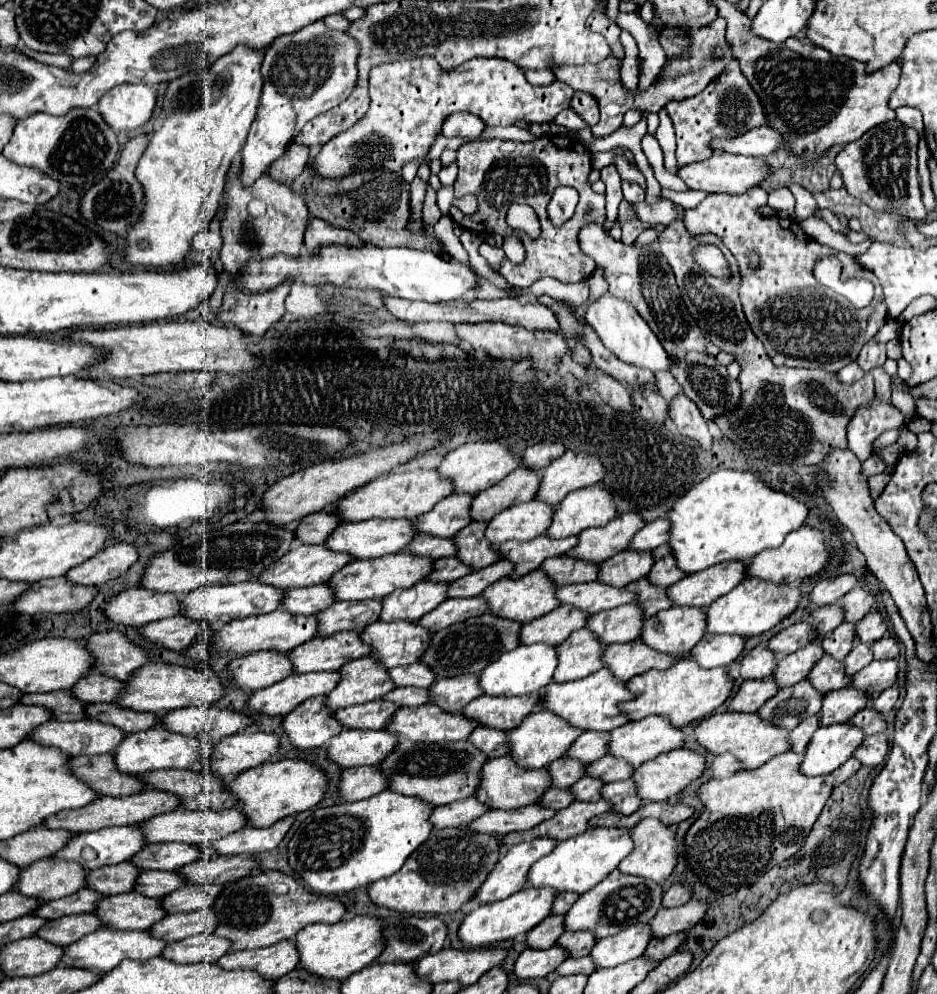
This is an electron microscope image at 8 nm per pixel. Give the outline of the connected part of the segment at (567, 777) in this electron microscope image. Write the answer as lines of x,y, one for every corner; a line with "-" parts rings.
559,759
559,761
551,763
547,769
551,771
551,775
555,775
555,787
567,789
567,787
575,785
581,777
585,777
587,765
577,759

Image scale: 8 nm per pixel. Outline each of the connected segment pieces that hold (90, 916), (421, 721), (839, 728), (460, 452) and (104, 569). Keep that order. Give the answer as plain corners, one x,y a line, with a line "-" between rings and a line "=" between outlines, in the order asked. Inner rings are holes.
83,913
83,915
69,915
49,921
43,929
39,929
39,937
55,943
55,945
71,945
79,941
81,937
103,929
105,925
95,913
=
425,703
419,707
401,707
387,729
397,737
407,737
421,743
441,743
467,739
479,723
475,719
449,713
439,705
=
827,725
815,731
801,771
805,775
829,775
853,757
855,749
863,743
865,733
855,725
=
477,441
477,443
465,443
459,449
447,453
443,463
439,465
439,473
447,475
455,483
457,493
479,493
483,489
489,489
491,485
503,481
511,471
515,471
521,463
521,457
515,455
507,445
499,441
=
113,543
99,555
87,559
85,563
73,567
67,577
79,585
103,585
127,573
127,569
137,563
139,551
129,543

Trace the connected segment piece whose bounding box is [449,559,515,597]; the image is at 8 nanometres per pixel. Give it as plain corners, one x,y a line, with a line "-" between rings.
501,559
489,567
483,567
479,571
473,571
473,575
465,575
463,579
457,579
449,583
451,597
475,597
481,595
489,585
495,581
511,575
515,565
509,559

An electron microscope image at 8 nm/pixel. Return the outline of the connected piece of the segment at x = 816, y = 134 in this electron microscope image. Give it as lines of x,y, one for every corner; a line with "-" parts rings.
793,37
783,43
751,39
747,47
735,47
733,57
761,99
767,115
765,125
781,133
783,145
797,159
815,161
833,145
847,145
871,127
895,119
895,111
887,107
887,99
899,83
897,63
865,75
863,63
833,57
829,51

